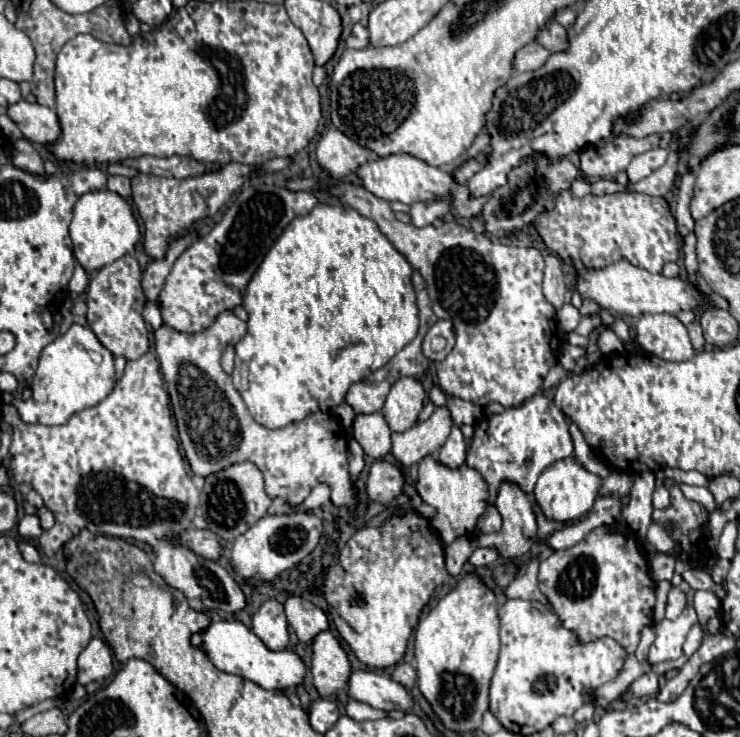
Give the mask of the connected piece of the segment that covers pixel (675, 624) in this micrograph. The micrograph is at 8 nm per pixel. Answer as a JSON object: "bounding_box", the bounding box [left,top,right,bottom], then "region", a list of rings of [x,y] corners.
{"bounding_box":[649,606,697,662],"region":[[[687,606],[683,614],[677,620],[663,620],[657,624],[657,638],[649,648],[649,662],[665,662],[665,660],[675,660],[683,654],[681,646],[685,642],[687,632],[691,626],[697,622],[697,614],[693,606]]]}

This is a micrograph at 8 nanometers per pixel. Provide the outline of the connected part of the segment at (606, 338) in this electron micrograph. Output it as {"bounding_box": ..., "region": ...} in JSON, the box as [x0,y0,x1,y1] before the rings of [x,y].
{"bounding_box":[599,330,625,354],"region":[[[605,330],[599,336],[599,350],[603,354],[613,354],[613,352],[625,352],[625,344],[615,336],[613,330]]]}

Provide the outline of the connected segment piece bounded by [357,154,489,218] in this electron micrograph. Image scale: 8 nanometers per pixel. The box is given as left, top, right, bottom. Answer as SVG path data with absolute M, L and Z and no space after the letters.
M391 154L385 158L373 158L373 160L365 162L363 166L359 166L357 176L361 178L365 190L369 190L371 194L375 194L377 198L387 200L387 202L399 200L403 204L413 204L413 202L425 202L425 200L437 200L437 198L453 196L451 212L457 218L477 216L481 212L481 206L485 204L485 198L489 198L489 196L469 198L469 190L465 184L457 184L451 178L451 174L447 174L445 170L429 166L411 154Z

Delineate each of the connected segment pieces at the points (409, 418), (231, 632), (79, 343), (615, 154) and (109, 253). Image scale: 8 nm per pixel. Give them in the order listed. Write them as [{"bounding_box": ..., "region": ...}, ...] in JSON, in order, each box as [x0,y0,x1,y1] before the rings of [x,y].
[{"bounding_box":[381,376,425,432],"region":[[[403,376],[391,386],[385,398],[385,406],[381,408],[381,414],[385,416],[393,432],[405,432],[417,422],[417,416],[423,408],[423,400],[425,390],[421,382],[417,378]]]},{"bounding_box":[191,622,307,690],"region":[[[211,622],[211,626],[191,638],[195,646],[201,646],[211,662],[229,674],[247,678],[265,690],[287,690],[291,686],[301,686],[305,682],[307,666],[293,650],[269,650],[245,624],[233,622]]]},{"bounding_box":[17,324,115,426],"region":[[[73,324],[69,332],[53,340],[39,358],[39,368],[33,376],[33,396],[17,404],[17,410],[25,422],[37,422],[45,426],[65,424],[77,410],[99,404],[115,386],[113,354],[97,340],[91,328]]]},{"bounding_box":[579,136,673,180],"region":[[[651,136],[651,138],[621,138],[621,140],[607,140],[601,146],[585,146],[585,150],[579,152],[581,164],[579,170],[585,178],[605,178],[615,180],[619,172],[623,172],[633,156],[643,154],[651,148],[667,148],[671,144],[673,136]]]},{"bounding_box":[71,190,141,272],"region":[[[97,190],[97,192],[87,192],[77,200],[73,208],[71,240],[73,240],[73,254],[87,272],[129,254],[135,248],[139,236],[141,236],[139,224],[133,216],[133,210],[127,204],[127,200],[121,198],[119,194],[111,190]]]}]

